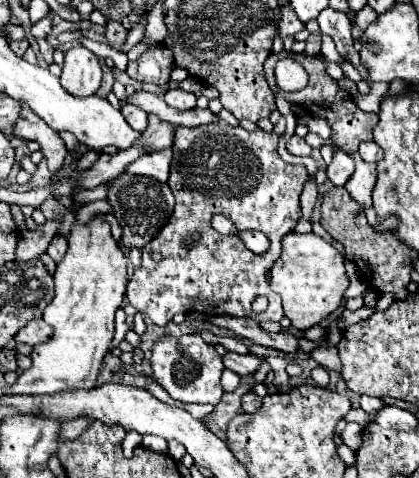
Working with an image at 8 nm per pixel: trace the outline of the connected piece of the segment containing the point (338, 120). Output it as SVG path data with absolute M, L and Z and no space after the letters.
M300 54L300 56L296 56L296 58L298 58L300 64L306 68L306 72L308 72L308 76L310 76L310 82L308 82L308 86L306 86L304 90L300 90L300 92L284 92L284 98L286 98L288 102L298 102L298 104L302 104L302 106L304 106L310 114L314 114L314 116L326 118L326 120L330 122L330 126L332 126L332 138L330 138L332 144L338 146L340 150L344 150L346 154L356 152L356 150L358 150L358 144L360 144L362 140L372 140L372 130L374 130L374 126L376 126L376 122L378 122L378 114L360 110L360 108L354 104L352 96L350 96L348 92L340 90L338 82L326 74L326 60L324 60L322 56Z

